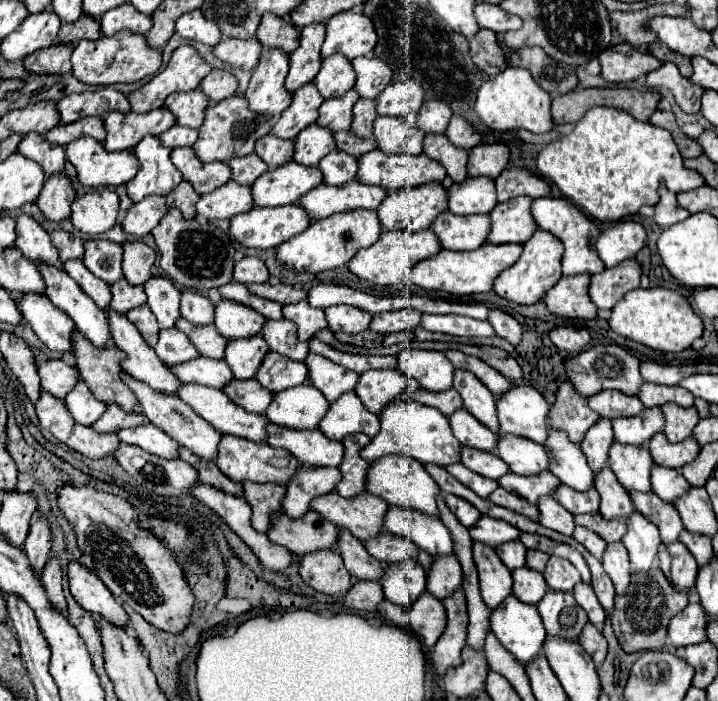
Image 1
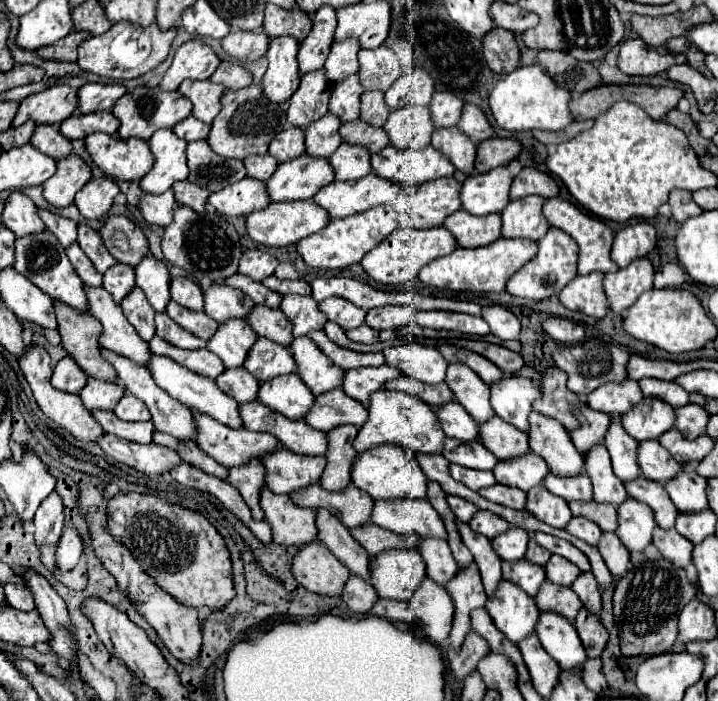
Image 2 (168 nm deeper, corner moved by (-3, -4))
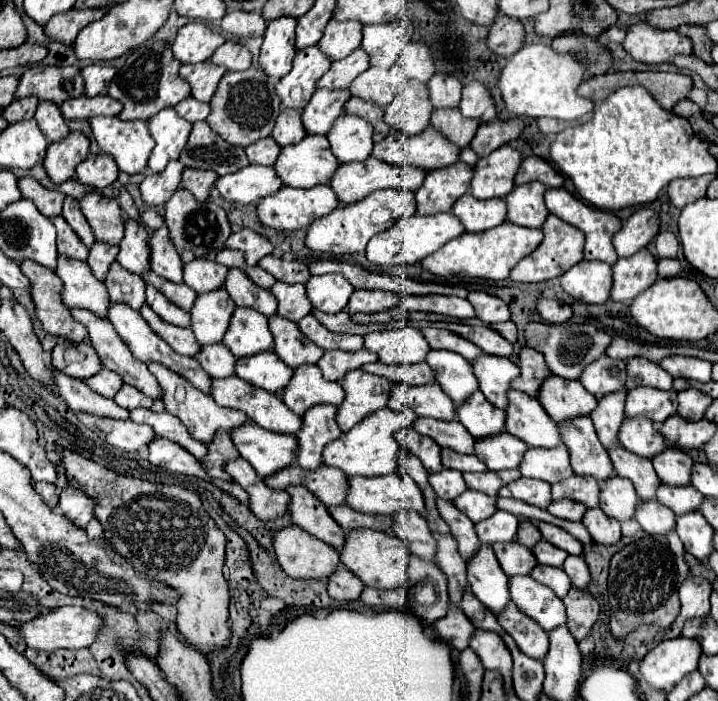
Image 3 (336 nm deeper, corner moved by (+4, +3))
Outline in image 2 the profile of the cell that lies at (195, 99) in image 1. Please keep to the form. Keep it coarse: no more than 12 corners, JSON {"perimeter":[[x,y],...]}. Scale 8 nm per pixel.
{"perimeter":[[185,80],[179,94],[193,116],[211,124],[225,88],[211,80]]}

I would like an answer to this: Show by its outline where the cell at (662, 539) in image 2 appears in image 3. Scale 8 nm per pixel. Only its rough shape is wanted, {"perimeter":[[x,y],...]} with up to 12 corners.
{"perimeter":[[640,501],[634,513],[654,537],[676,525],[676,515],[660,501]]}

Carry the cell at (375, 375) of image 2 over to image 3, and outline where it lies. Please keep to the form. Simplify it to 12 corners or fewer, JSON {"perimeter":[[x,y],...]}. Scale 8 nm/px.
{"perimeter":[[328,349],[316,363],[328,381],[340,381],[342,373],[374,363],[368,349]]}

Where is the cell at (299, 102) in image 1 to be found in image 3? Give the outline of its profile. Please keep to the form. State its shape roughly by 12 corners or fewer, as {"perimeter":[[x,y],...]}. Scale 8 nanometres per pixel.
{"perimeter":[[318,43],[296,53],[276,83],[286,107],[304,109],[330,57]]}

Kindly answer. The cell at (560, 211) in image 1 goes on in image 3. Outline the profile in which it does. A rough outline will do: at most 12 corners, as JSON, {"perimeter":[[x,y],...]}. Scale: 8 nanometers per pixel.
{"perimeter":[[564,187],[544,195],[550,213],[586,233],[584,259],[614,265],[622,221]]}

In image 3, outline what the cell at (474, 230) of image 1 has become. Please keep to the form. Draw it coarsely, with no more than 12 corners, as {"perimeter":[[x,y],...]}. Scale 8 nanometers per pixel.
{"perimeter":[[466,193],[454,203],[466,231],[506,221],[504,199],[480,201]]}

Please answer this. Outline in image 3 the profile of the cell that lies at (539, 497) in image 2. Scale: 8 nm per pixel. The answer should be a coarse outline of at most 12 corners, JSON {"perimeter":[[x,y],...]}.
{"perimeter":[[520,477],[498,491],[498,497],[546,509],[552,501],[546,481]]}

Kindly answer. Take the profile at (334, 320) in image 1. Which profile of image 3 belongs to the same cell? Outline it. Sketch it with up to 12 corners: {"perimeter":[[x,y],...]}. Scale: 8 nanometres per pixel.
{"perimeter":[[340,273],[314,275],[306,283],[312,307],[346,309],[352,285]]}

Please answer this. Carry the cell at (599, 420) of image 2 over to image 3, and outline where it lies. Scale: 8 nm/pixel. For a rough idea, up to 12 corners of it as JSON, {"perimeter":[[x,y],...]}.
{"perimeter":[[550,375],[538,401],[556,423],[590,415],[598,399],[580,381]]}

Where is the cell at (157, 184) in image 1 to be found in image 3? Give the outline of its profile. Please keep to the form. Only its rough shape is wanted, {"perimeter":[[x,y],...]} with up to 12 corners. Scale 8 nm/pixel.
{"perimeter":[[166,107],[148,121],[156,147],[148,161],[160,173],[180,157],[192,125]]}

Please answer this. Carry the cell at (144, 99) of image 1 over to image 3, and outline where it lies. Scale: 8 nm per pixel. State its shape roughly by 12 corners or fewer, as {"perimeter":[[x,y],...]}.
{"perimeter":[[186,23],[172,43],[180,63],[208,61],[224,43],[204,23]]}

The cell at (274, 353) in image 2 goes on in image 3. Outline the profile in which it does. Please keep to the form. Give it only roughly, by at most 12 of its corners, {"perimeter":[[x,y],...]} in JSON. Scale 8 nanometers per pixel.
{"perimeter":[[236,307],[222,343],[236,357],[270,351],[268,317]]}

